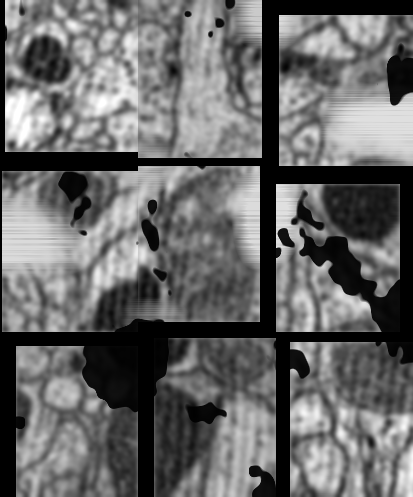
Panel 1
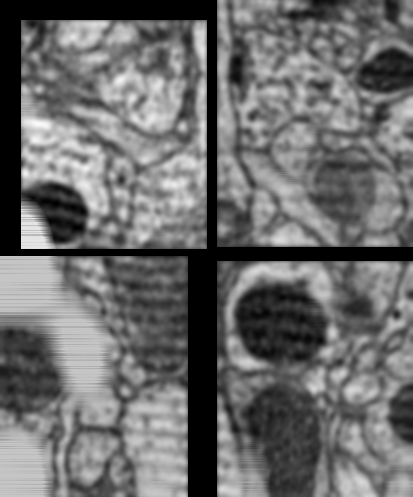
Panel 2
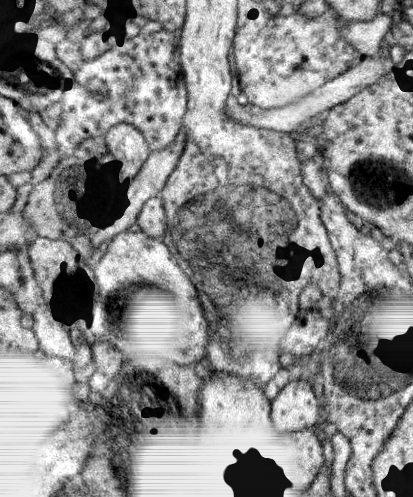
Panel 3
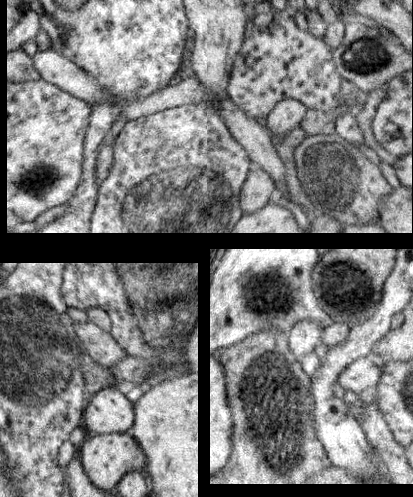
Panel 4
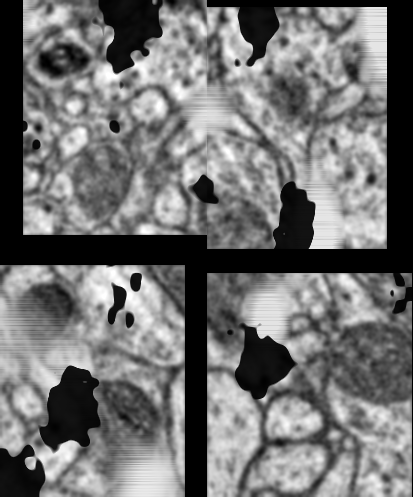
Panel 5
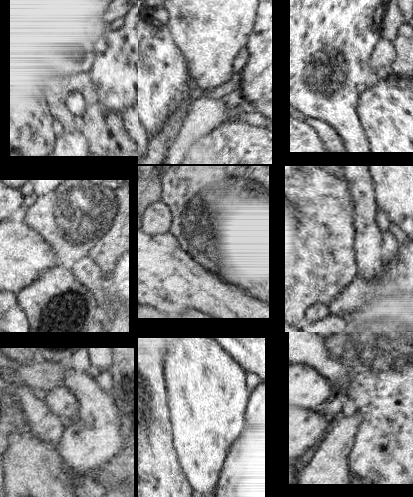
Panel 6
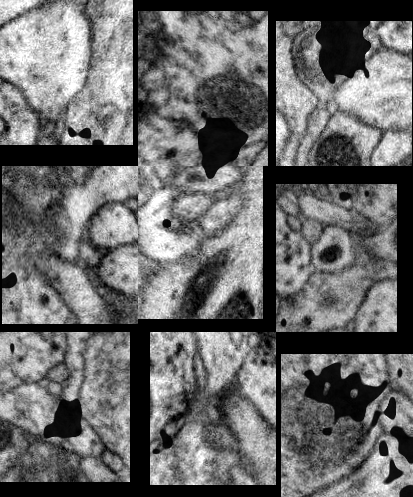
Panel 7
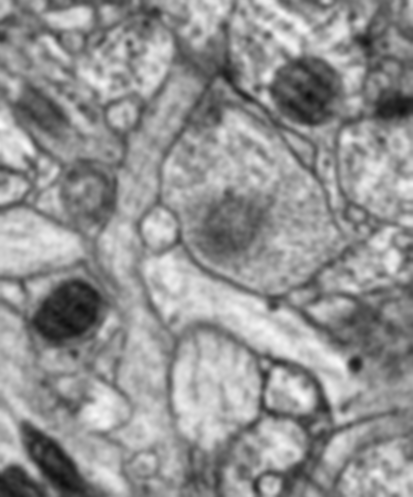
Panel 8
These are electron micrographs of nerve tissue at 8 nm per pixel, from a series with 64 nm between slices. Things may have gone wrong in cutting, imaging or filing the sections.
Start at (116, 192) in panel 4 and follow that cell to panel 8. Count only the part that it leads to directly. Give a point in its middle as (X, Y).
(254, 213)

